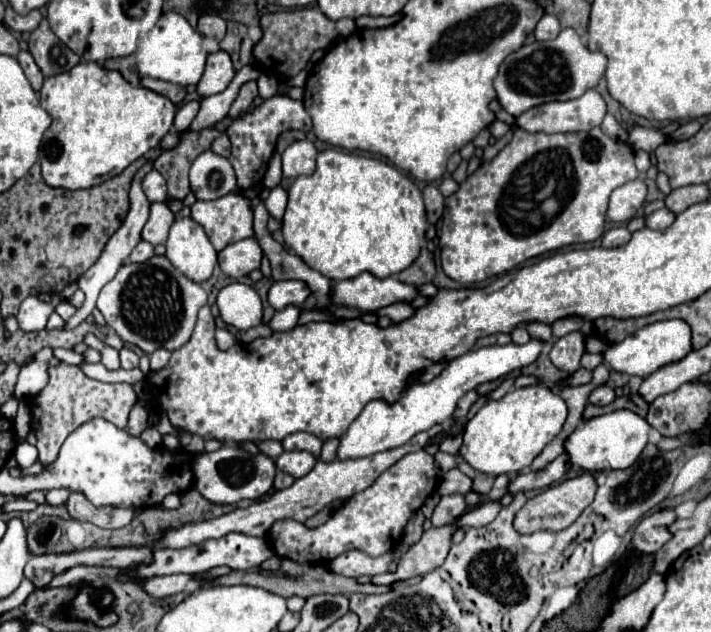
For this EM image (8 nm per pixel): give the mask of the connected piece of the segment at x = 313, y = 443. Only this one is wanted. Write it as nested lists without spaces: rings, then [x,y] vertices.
[[[295,432],[295,434],[289,434],[289,436],[283,438],[281,444],[283,444],[285,450],[307,450],[307,452],[315,454],[315,458],[319,458],[321,446],[323,446],[323,442],[321,442],[317,436],[309,434],[309,432]]]

